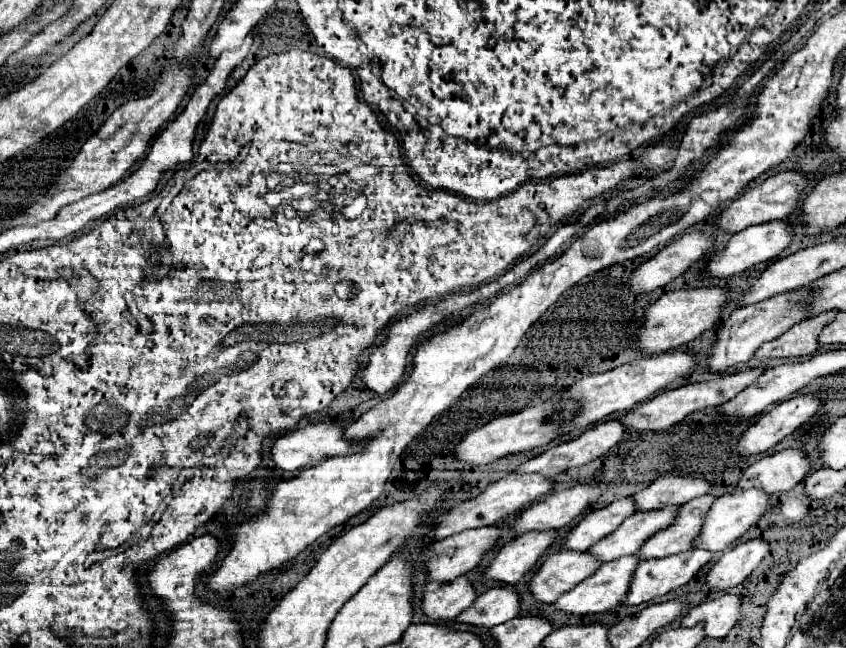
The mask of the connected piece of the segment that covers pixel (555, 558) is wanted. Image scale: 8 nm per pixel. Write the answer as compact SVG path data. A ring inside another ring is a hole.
M559 550L551 552L543 566L531 578L531 592L539 602L553 604L563 592L569 592L599 568L599 560L591 556L589 550L575 552L575 550Z

